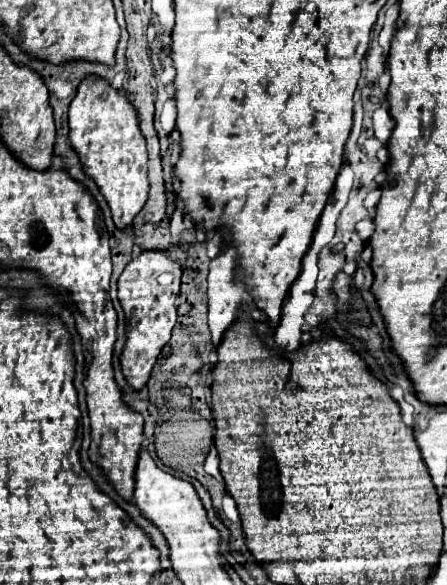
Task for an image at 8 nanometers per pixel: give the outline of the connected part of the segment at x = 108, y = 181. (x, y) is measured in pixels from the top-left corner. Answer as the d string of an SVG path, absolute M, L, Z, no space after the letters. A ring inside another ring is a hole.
M83 82L69 106L69 142L81 160L83 172L93 178L105 196L115 226L119 230L129 228L147 202L149 182L145 138L127 96L107 86L107 82Z

